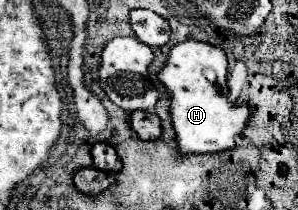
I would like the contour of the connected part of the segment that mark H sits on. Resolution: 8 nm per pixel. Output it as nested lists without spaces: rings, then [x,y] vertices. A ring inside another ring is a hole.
[[[185,40],[169,50],[165,66],[157,72],[157,80],[169,98],[169,116],[179,154],[207,154],[235,148],[235,136],[247,126],[249,108],[245,104],[231,104],[227,96],[219,94],[219,84],[227,82],[225,74],[227,58],[219,46]]]

